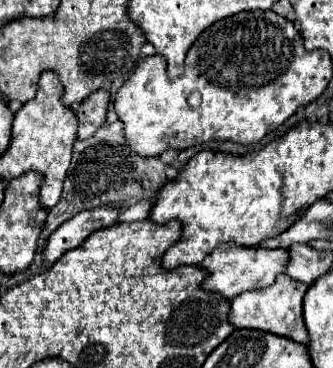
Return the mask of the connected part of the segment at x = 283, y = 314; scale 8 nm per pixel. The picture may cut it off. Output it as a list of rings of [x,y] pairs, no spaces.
[[[278,275],[270,287],[258,291],[244,291],[238,297],[234,297],[230,309],[230,323],[238,329],[260,329],[288,337],[298,343],[308,343],[308,333],[302,317],[302,299],[306,289],[306,283],[296,281],[288,275]]]

